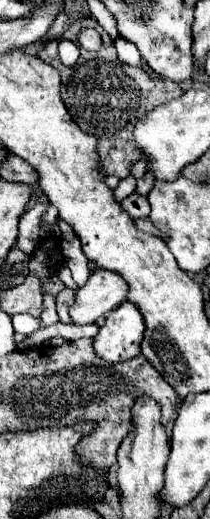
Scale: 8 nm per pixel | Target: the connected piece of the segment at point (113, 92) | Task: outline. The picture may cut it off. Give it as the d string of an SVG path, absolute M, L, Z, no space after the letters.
M98 26L104 46L98 52L88 52L80 48L80 58L74 66L64 66L58 58L58 40L46 42L38 56L48 64L54 64L62 76L62 102L68 108L72 120L88 134L98 138L98 158L102 174L114 174L120 180L130 176L132 164L142 158L142 152L134 140L134 124L146 112L154 110L156 106L170 102L182 94L180 86L174 86L168 78L154 78L144 68L128 66L118 60L114 40Z

